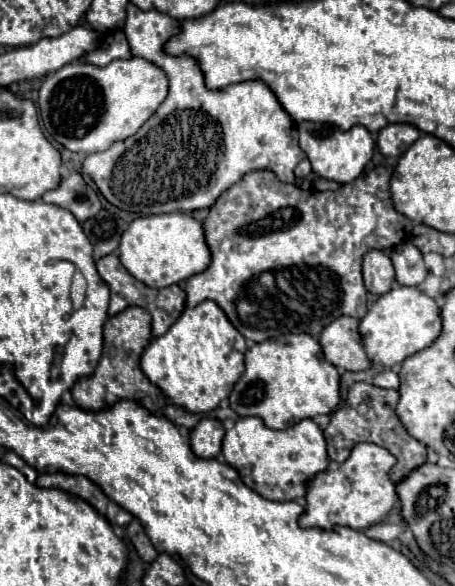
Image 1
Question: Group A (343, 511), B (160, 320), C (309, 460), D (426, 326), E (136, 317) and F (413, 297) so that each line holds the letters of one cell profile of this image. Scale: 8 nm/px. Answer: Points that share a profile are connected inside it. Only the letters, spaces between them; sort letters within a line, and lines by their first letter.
A
B
C
D F
E

